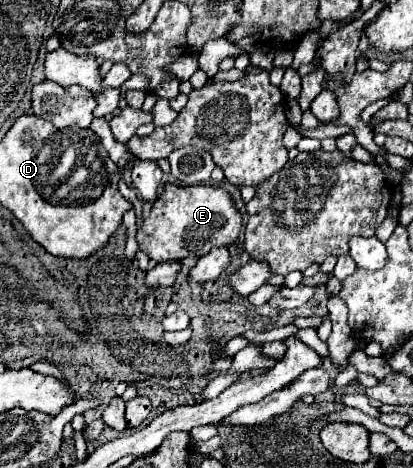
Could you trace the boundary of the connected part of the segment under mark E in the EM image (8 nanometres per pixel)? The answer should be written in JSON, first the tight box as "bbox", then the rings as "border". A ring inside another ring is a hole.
{"bbox":[136,183,242,263],"border":[[[166,183],[162,193],[150,207],[148,217],[140,225],[136,241],[138,249],[156,263],[182,261],[186,257],[202,257],[212,247],[236,243],[240,227],[242,217],[224,189],[216,189],[210,185],[178,187]]]}

